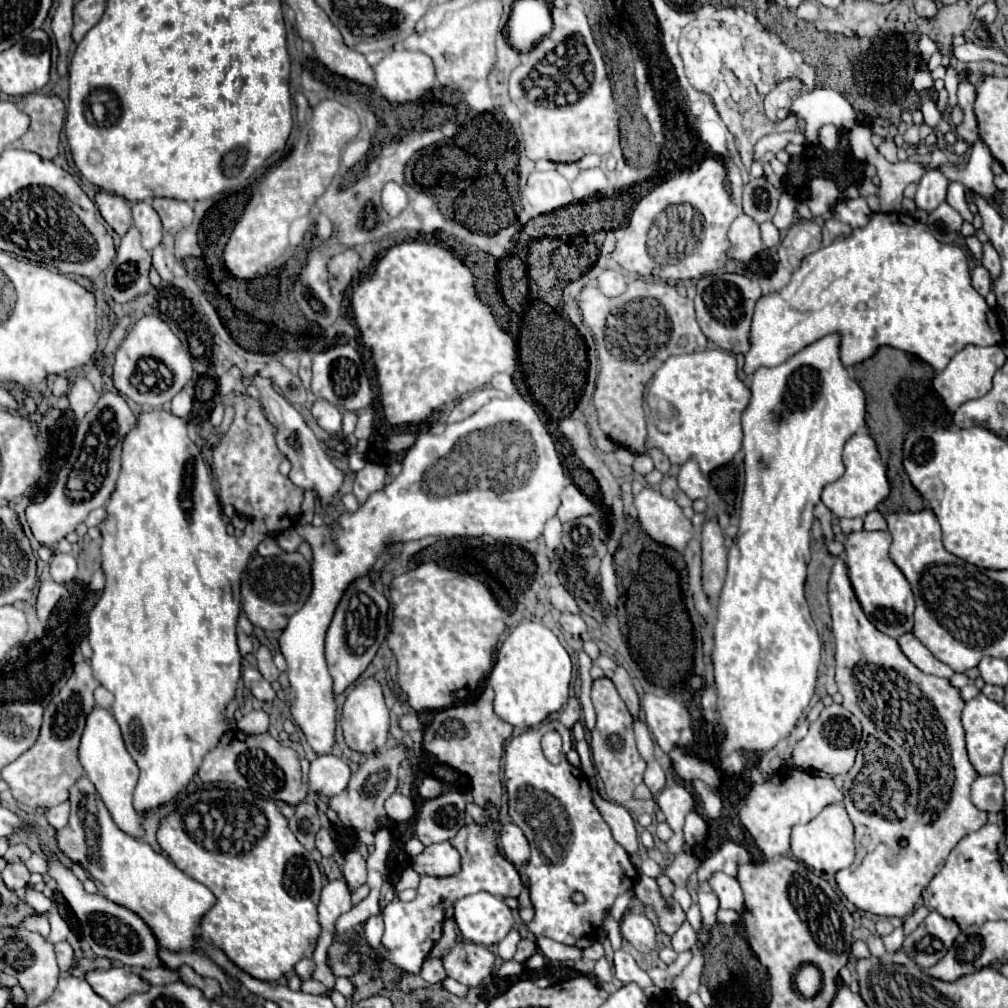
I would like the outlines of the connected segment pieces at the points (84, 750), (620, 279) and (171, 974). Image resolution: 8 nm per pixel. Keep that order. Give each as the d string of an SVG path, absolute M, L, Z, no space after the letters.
M95 707L87 715L85 731L83 731L81 745L79 745L79 763L85 769L89 781L95 785L97 793L101 795L105 807L113 815L117 827L121 831L133 835L133 837L141 837L143 835L143 829L139 825L141 815L133 807L133 789L137 785L139 769L137 769L133 757L127 753L119 725L117 725L117 721L109 709Z
M609 269L609 271L599 275L599 289L607 297L621 295L625 291L625 287L627 287L627 283L625 283L625 275L621 271Z
M155 967L155 969L141 969L139 977L143 977L147 983L151 985L167 985L179 979L179 975L173 969L165 969L165 967Z

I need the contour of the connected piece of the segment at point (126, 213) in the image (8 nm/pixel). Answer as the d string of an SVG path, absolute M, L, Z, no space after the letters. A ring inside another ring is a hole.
M99 191L95 195L95 203L97 203L97 209L101 211L103 219L119 233L119 235L125 235L127 229L131 227L131 205L127 199L119 197L119 195L113 195L113 193L107 193L107 191Z

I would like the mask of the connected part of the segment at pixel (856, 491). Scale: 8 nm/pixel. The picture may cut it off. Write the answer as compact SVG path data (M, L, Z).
M867 433L853 435L843 449L843 463L845 473L835 483L829 483L823 493L821 501L833 511L837 517L865 517L869 511L873 511L887 495L889 495L889 483L885 475L885 465L881 463L879 451L875 447L875 441Z

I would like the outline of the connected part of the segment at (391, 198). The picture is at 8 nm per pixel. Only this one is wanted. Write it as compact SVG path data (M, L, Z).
M393 181L383 187L381 199L383 199L383 209L385 209L391 217L399 215L399 213L407 207L407 203L409 203L409 197L407 197L405 189L403 189L401 185L393 183Z

